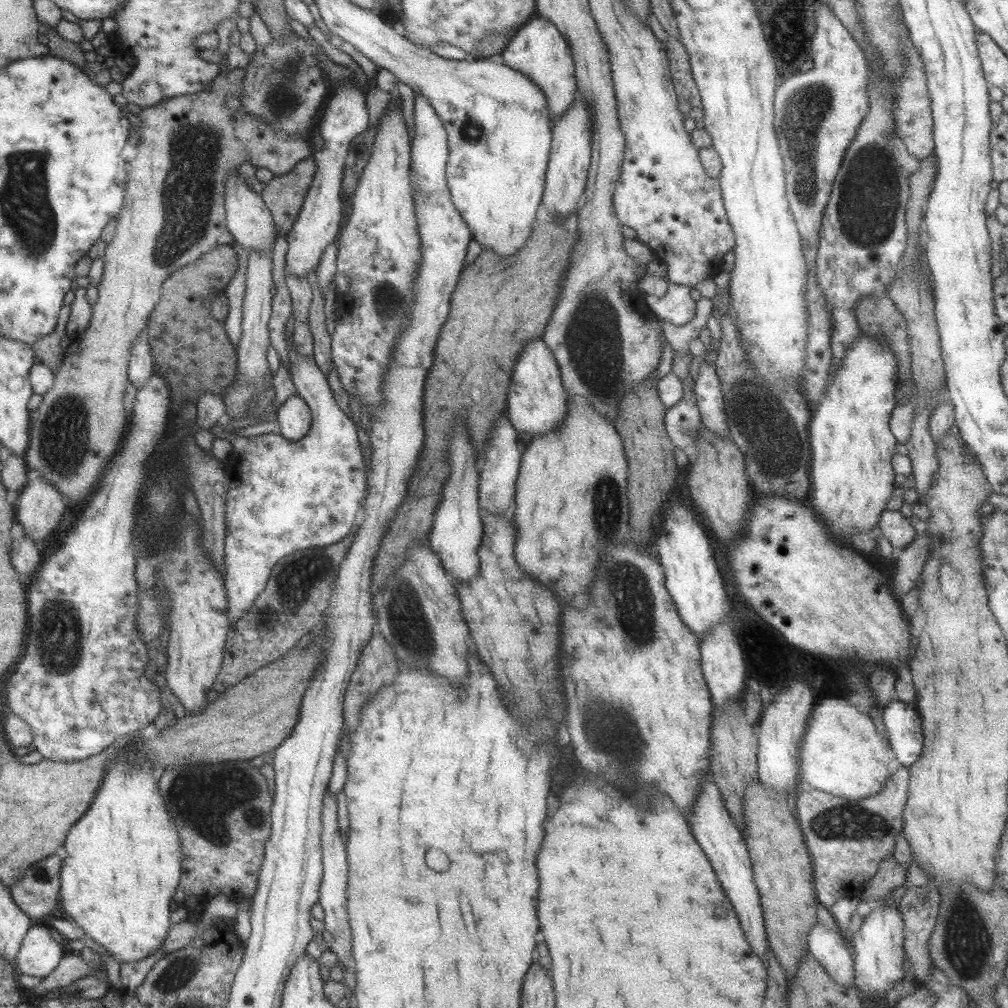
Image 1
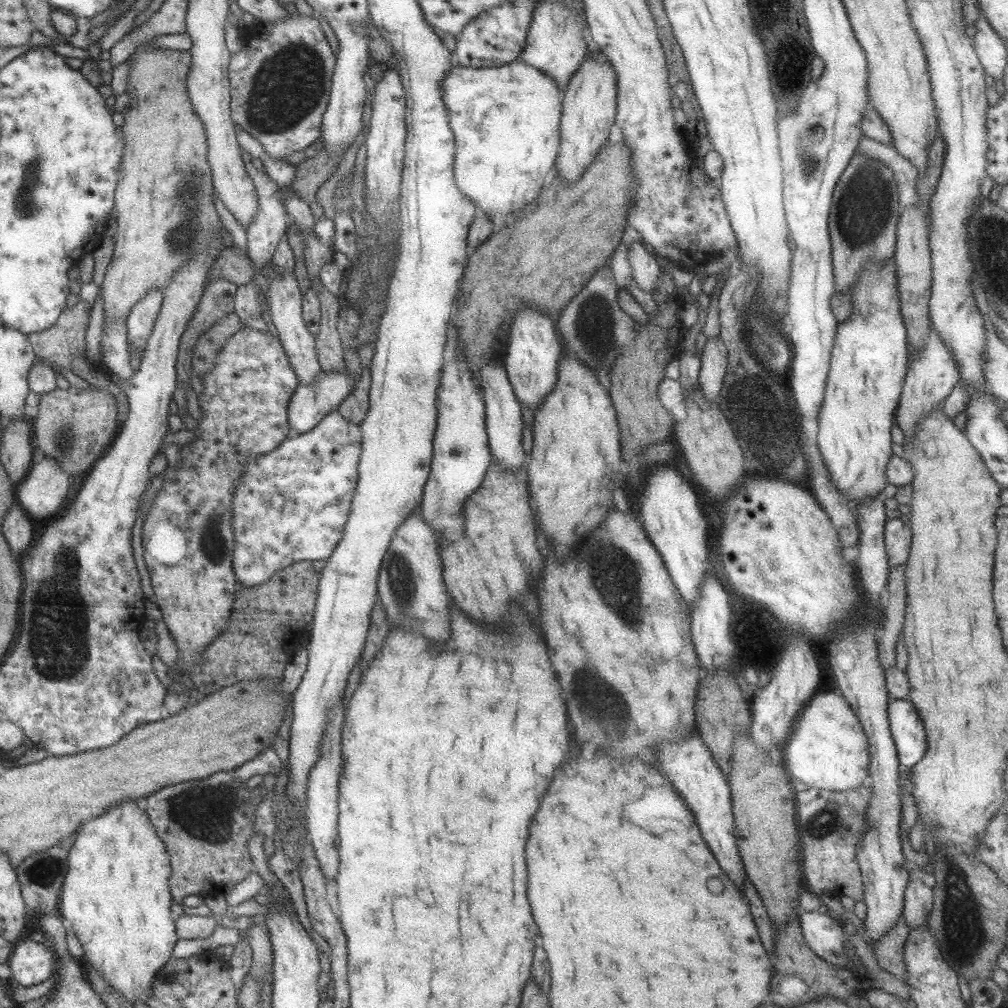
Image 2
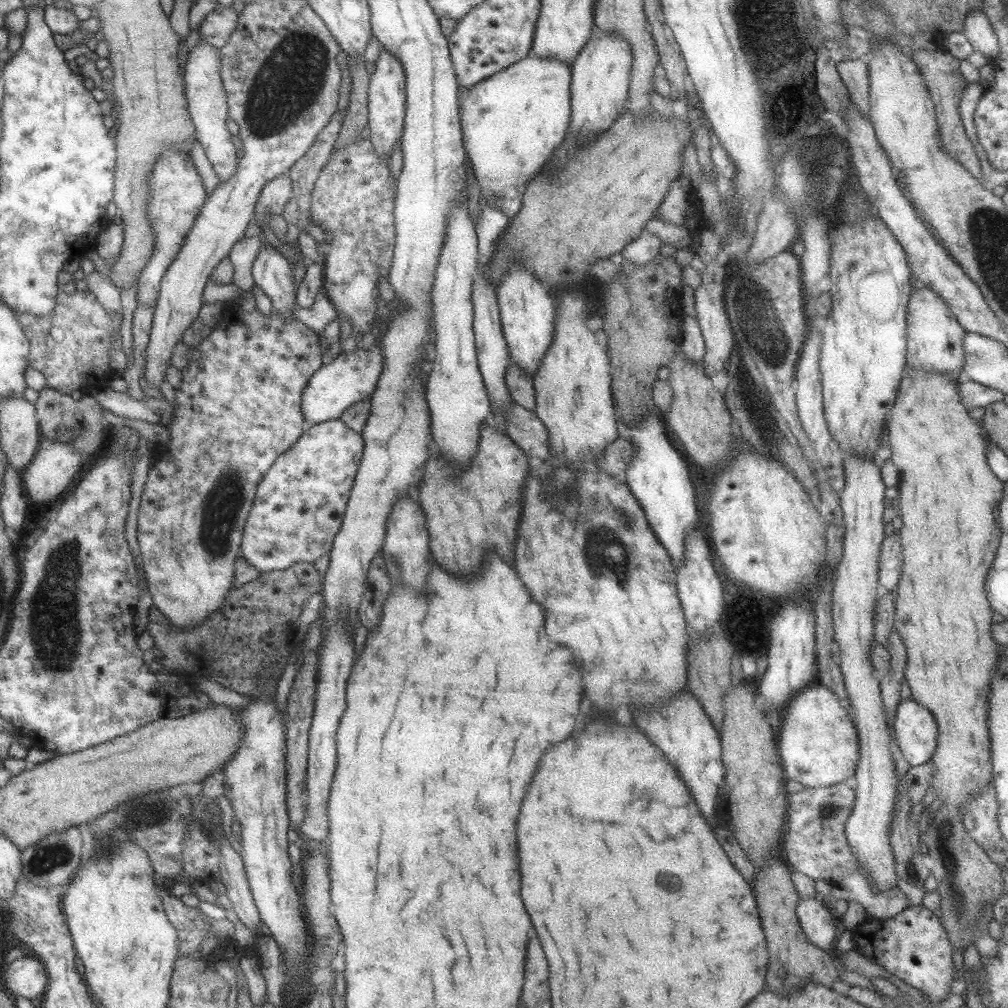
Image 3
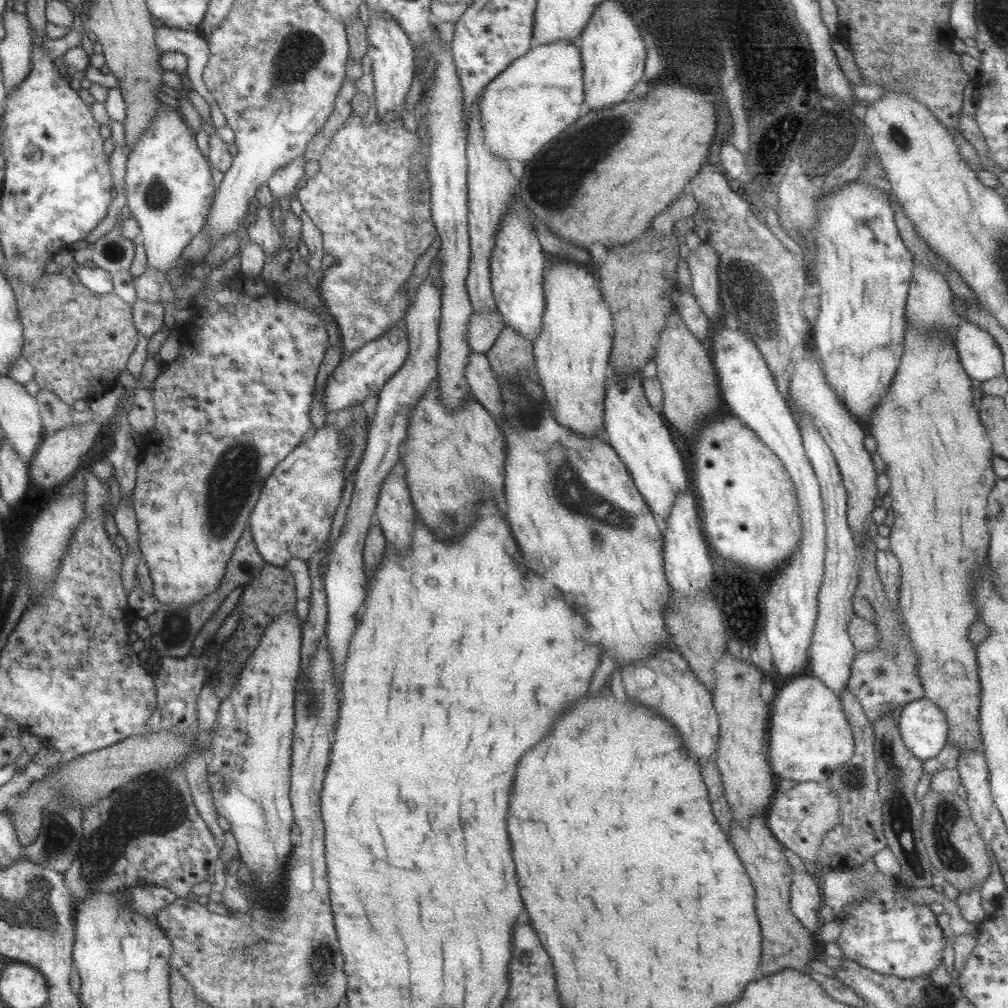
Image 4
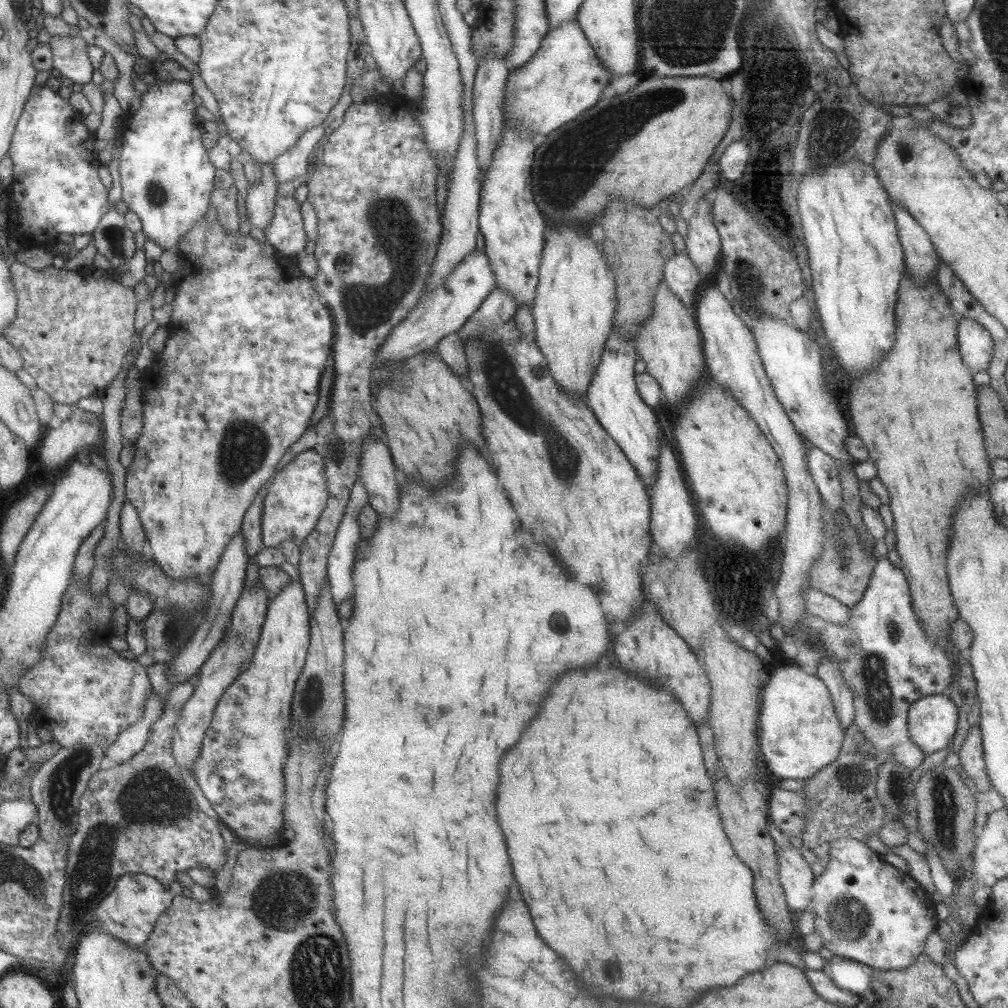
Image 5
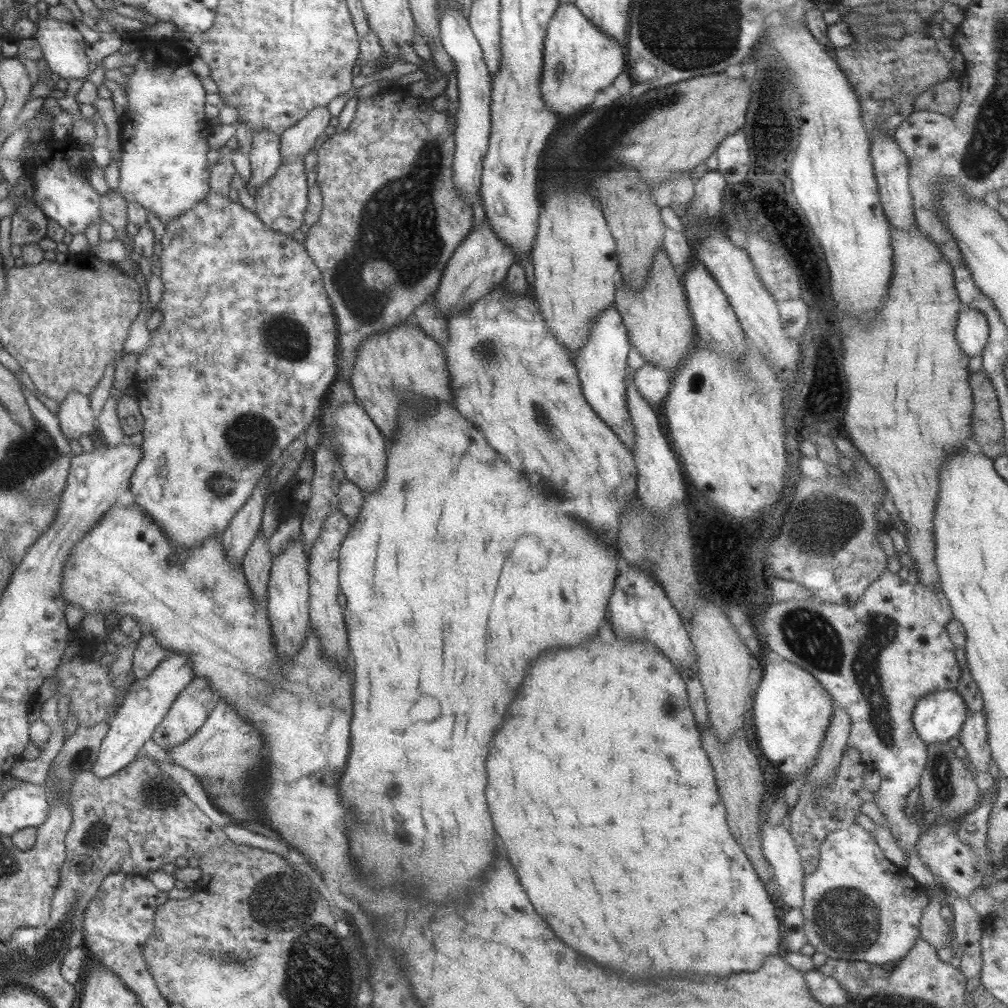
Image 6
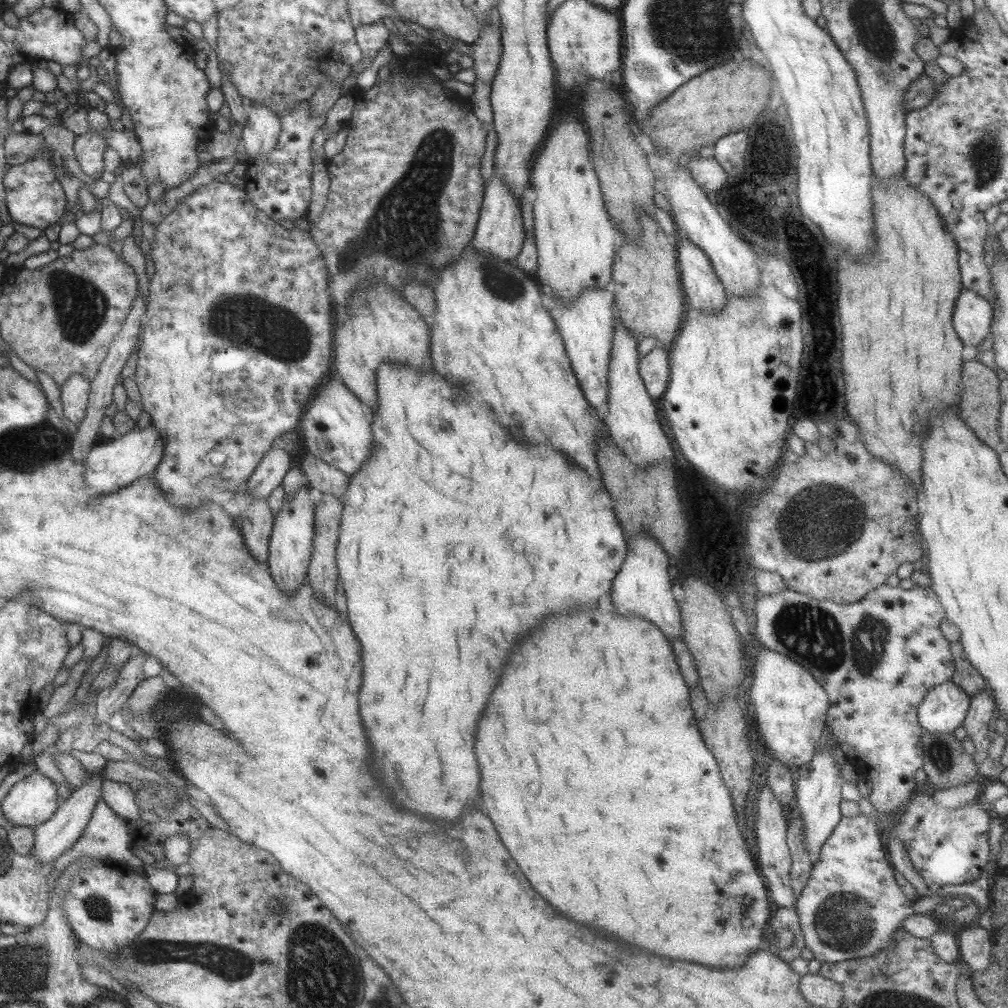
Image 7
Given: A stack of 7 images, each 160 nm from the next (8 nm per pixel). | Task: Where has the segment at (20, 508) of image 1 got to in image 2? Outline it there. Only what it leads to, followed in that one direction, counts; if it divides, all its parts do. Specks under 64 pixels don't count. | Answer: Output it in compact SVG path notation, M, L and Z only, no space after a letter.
M43 458L39 464L31 464L17 486L15 496L34 524L35 520L55 519L65 508L68 477L52 458Z

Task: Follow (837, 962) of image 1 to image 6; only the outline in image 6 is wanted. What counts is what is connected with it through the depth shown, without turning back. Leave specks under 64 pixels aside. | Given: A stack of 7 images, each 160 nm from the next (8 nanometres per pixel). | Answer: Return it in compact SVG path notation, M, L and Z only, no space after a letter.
M763 824L760 831L761 850L770 866L771 878L778 886L784 909L803 905L801 857L791 835L777 824Z

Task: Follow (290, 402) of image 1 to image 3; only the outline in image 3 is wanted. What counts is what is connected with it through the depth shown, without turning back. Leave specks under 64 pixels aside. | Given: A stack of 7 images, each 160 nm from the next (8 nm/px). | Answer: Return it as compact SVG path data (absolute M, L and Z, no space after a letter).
M377 341L369 351L355 349L347 354L323 361L322 365L308 378L301 391L301 413L303 419L313 425L329 420L337 420L351 404L359 400L370 400L381 372L383 361Z

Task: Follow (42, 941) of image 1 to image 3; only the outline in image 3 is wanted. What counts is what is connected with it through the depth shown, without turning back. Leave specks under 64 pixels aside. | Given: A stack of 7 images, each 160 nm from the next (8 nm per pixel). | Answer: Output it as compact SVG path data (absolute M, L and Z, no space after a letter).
M23 953L21 958L4 965L3 977L6 992L11 997L32 999L46 990L47 973L41 961Z

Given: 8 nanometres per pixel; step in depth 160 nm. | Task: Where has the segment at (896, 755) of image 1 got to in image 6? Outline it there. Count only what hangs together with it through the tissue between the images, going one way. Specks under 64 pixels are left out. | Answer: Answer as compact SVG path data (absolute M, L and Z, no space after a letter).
M937 690L915 703L910 720L923 744L928 745L957 736L967 715L959 694L954 690Z

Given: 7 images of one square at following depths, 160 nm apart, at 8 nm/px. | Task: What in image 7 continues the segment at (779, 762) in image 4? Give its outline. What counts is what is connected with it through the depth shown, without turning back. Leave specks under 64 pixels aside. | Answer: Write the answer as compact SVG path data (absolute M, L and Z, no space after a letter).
M763 647L754 659L749 694L755 708L755 728L765 744L763 748L779 760L791 760L797 766L808 763L826 725L827 693L804 666L781 653Z

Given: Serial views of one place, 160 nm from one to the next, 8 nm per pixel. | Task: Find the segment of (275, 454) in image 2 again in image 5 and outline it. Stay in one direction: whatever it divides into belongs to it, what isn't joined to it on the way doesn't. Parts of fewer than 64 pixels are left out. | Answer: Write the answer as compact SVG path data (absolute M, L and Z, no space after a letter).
M314 449L304 450L296 454L293 461L283 466L270 480L262 500L260 522L264 548L279 546L285 541L300 546L313 532L328 497L324 459Z

